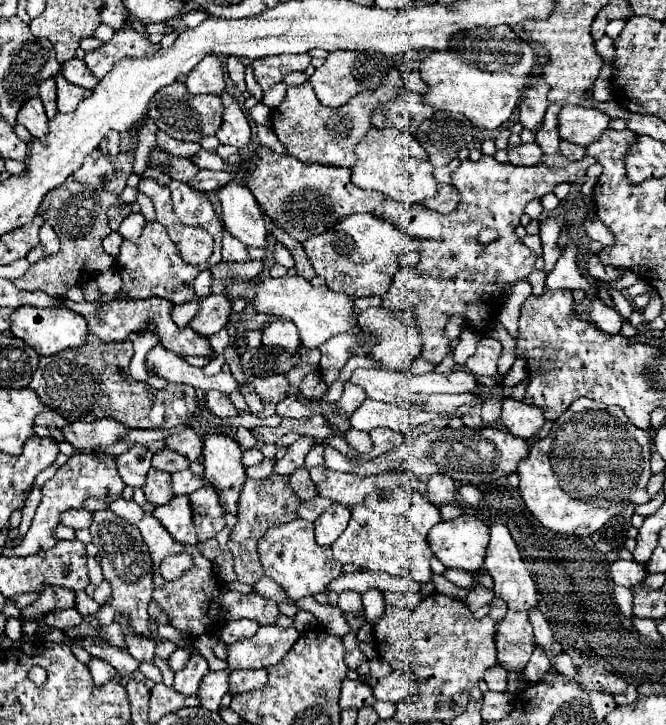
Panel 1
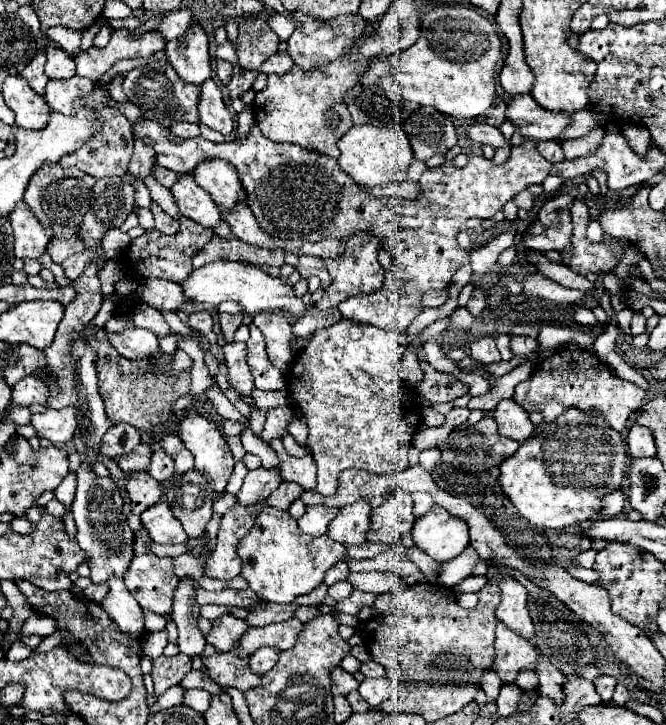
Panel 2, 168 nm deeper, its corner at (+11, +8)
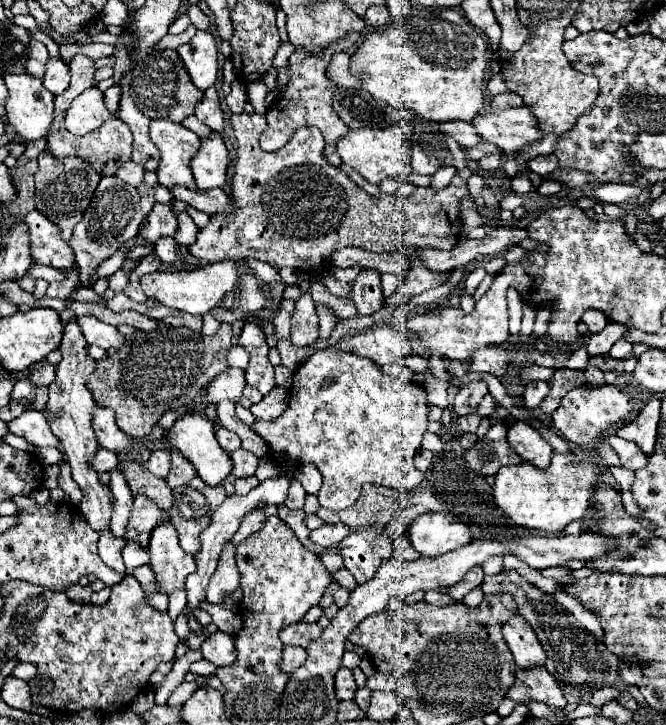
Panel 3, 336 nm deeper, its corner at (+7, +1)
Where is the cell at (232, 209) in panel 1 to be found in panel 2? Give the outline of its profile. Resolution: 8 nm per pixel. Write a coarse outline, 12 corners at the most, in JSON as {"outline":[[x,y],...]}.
{"outline":[[206,160],[196,184],[230,212],[244,188],[232,164]]}

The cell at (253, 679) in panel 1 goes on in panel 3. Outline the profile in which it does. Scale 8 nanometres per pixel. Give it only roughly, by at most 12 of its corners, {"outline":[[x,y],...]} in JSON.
{"outline":[[284,647],[282,671],[292,673],[304,665],[304,647]]}

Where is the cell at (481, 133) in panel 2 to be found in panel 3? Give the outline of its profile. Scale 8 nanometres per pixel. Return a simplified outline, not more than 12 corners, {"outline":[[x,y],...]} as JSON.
{"outline":[[466,121],[440,123],[460,147],[474,147],[482,139]]}

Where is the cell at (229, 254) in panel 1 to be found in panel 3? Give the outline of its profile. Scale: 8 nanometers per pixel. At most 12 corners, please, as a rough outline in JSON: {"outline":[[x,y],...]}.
{"outline":[[152,119],[164,187],[196,189],[190,159],[200,137],[168,119]]}

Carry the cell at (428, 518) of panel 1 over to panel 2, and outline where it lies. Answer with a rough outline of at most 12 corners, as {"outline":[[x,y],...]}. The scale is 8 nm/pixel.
{"outline":[[396,492],[372,510],[372,542],[394,542],[416,522],[412,496]]}

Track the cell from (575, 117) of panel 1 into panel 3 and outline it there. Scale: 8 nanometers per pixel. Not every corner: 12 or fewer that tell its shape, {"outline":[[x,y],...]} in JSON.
{"outline":[[526,105],[488,107],[470,123],[504,153],[540,141]]}

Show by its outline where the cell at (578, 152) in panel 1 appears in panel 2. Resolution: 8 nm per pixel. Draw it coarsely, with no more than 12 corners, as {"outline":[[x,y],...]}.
{"outline":[[554,140],[538,142],[538,152],[550,162],[562,162],[562,146]]}

